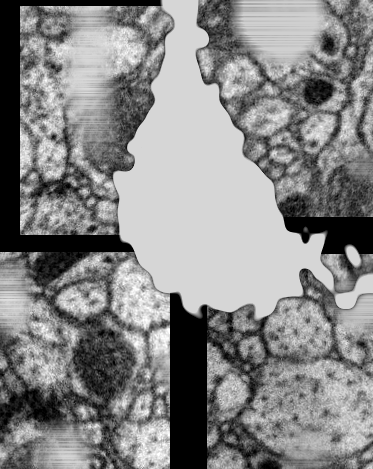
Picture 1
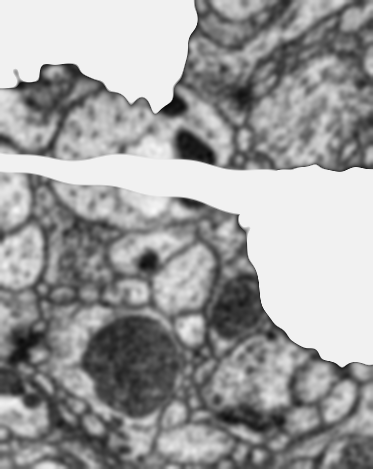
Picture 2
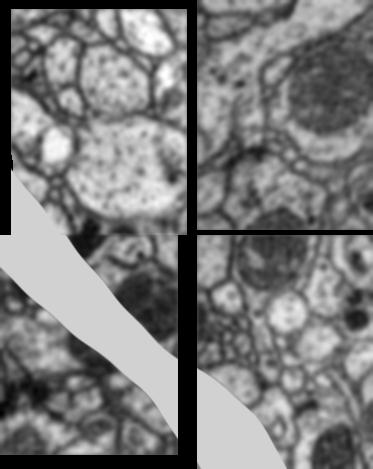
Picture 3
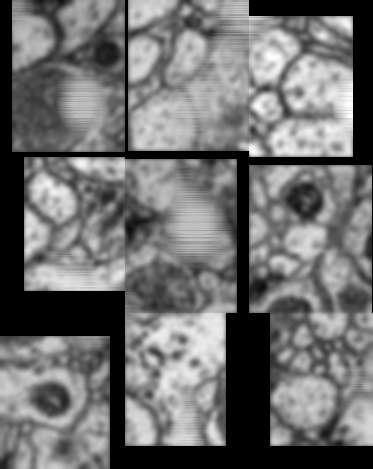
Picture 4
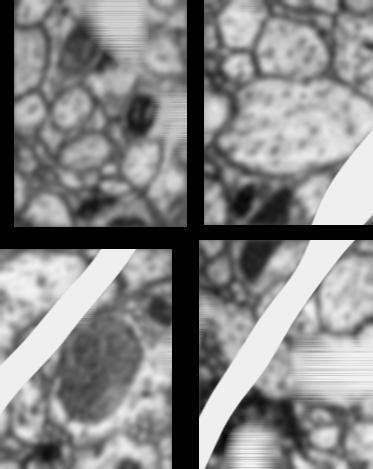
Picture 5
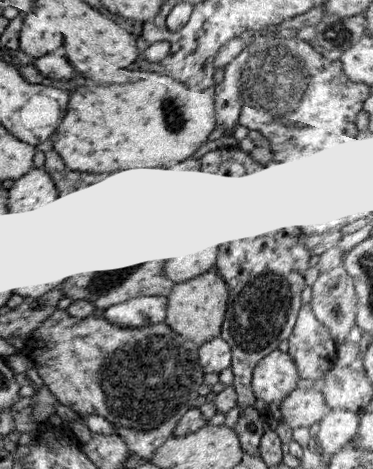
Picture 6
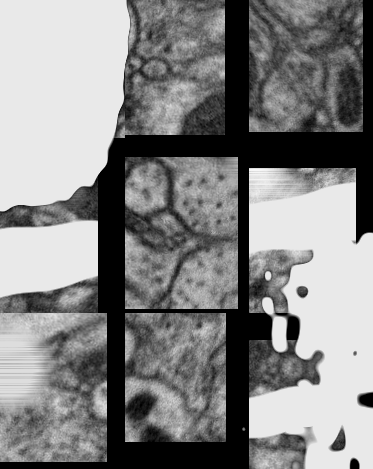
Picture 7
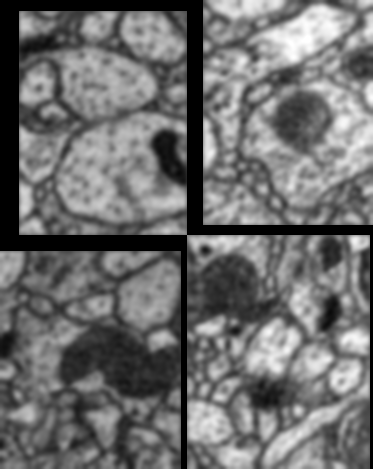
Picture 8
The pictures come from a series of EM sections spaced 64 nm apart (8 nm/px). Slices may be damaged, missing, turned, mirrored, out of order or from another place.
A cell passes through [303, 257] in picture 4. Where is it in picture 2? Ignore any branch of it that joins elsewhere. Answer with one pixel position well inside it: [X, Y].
[337, 405]

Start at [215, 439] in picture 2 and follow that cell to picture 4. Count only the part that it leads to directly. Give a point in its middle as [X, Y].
[301, 402]

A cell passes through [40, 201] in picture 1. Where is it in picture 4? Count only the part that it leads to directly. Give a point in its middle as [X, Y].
[232, 99]

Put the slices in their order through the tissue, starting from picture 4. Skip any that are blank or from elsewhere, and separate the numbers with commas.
4, 5, 1, 3, 6, 8, 7, 2

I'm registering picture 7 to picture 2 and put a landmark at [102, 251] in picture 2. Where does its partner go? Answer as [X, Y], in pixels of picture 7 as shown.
[189, 23]

